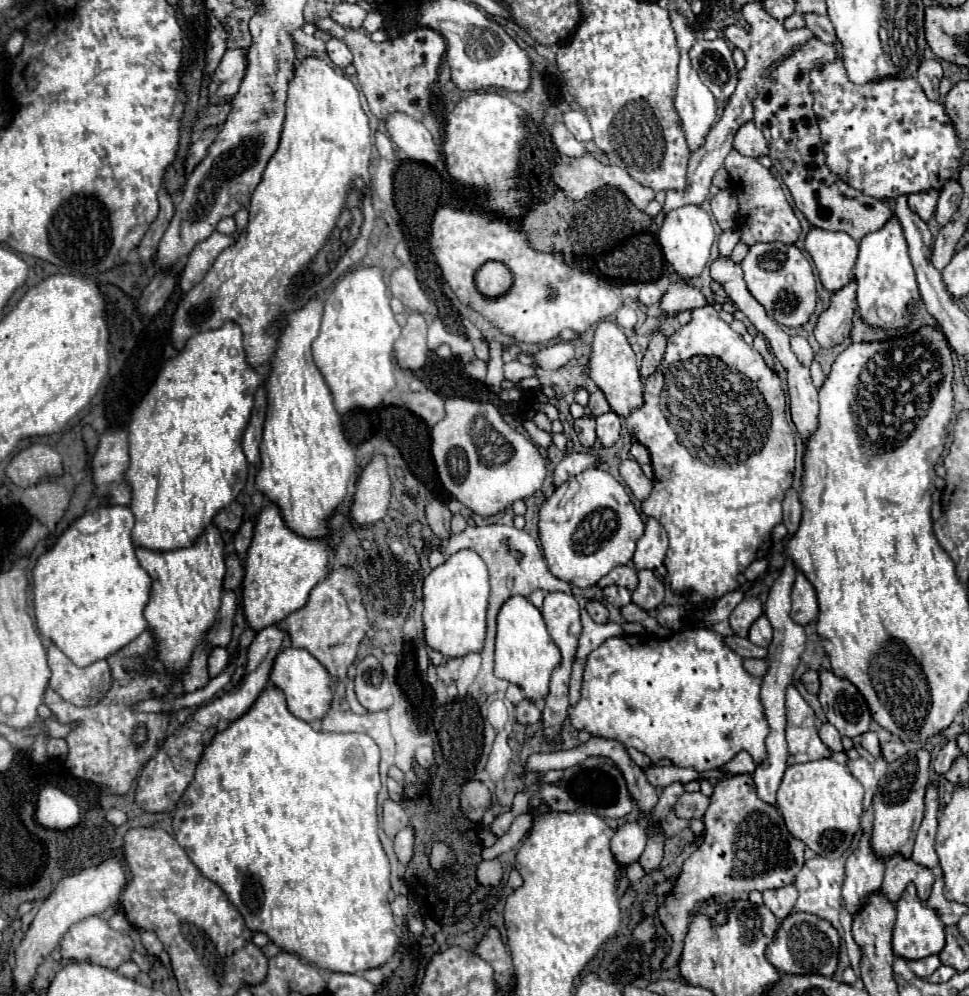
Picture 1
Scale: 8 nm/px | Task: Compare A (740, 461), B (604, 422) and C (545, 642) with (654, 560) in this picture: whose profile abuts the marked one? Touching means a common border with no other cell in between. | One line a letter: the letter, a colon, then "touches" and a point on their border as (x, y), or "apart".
A: touches (666, 533)
B: apart
C: apart

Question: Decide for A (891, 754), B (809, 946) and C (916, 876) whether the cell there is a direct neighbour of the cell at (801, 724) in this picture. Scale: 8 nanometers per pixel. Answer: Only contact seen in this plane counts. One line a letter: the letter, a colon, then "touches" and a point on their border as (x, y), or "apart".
A: apart
B: apart
C: apart

